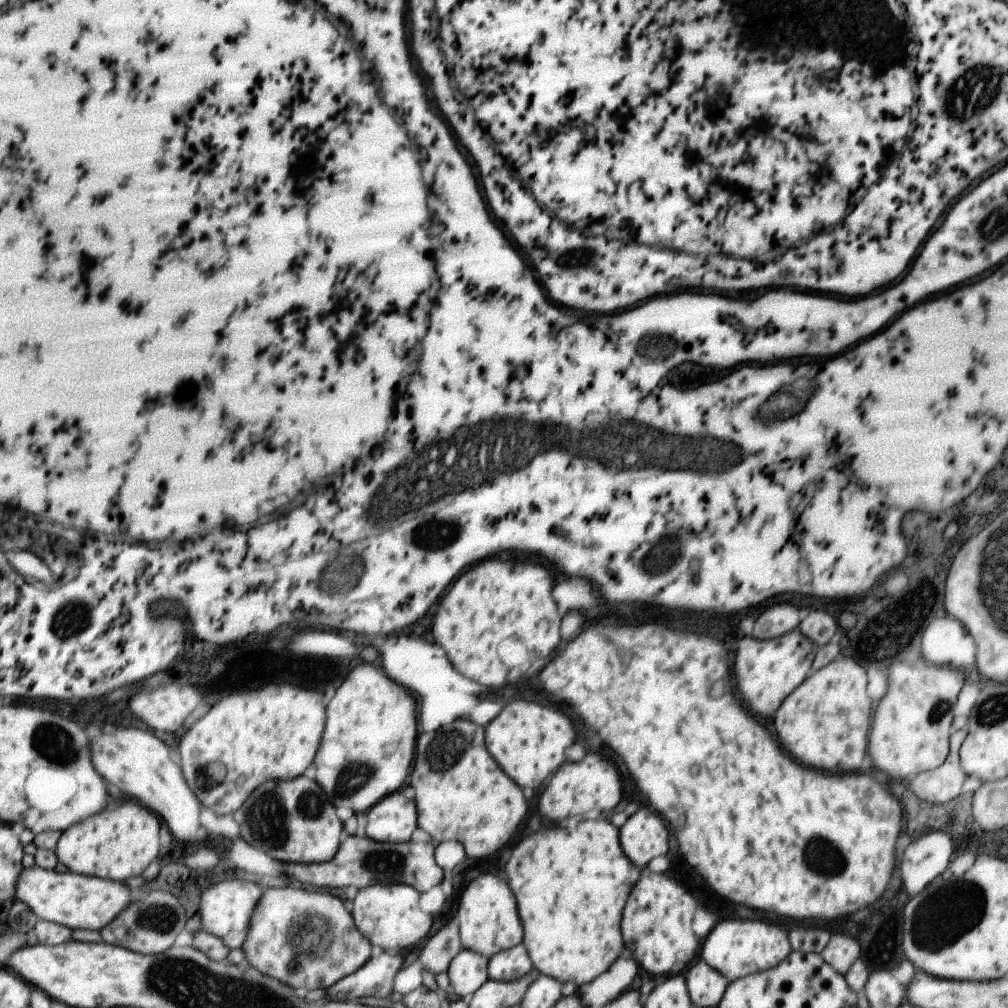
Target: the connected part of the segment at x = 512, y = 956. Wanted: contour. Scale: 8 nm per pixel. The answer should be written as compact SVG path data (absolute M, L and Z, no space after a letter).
M522 943L488 957L488 978L505 982L523 979L532 972L532 961Z

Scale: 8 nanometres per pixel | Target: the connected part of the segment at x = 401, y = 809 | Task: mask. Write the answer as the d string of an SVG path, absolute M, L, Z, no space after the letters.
M392 792L365 813L364 836L381 843L408 843L415 826L415 804Z

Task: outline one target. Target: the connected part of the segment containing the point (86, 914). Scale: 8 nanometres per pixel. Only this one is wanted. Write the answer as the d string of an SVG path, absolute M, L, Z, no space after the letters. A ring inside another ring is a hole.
M35 863L21 872L15 899L28 906L38 919L53 921L73 930L101 931L133 904L127 884L97 876L55 872Z

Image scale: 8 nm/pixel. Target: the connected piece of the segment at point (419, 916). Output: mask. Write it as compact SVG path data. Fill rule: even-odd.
M383 882L356 890L352 899L355 926L377 948L395 950L413 946L425 938L431 928L431 915L417 906L417 898L417 889L407 884Z

